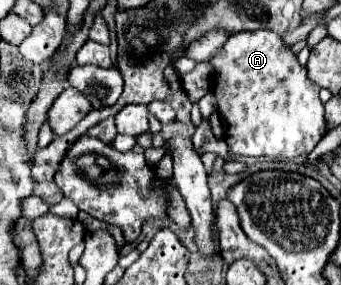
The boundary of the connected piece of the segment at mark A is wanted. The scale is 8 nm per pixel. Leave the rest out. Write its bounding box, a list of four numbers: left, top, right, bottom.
[211,31,325,159]

